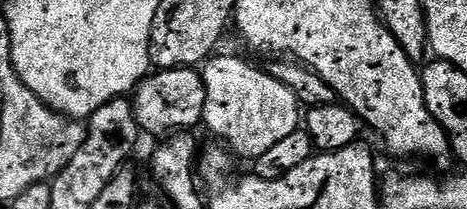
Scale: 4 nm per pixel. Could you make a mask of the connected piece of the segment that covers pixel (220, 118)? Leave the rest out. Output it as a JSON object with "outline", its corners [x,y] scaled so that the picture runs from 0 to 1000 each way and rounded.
{"outline":[[[456,268],[437,301],[435,368],[443,421],[443,498],[435,569],[437,617],[448,617],[458,641],[458,665],[471,670],[510,761],[533,756],[546,766],[574,727],[597,670],[623,651],[649,584],[649,507],[636,483],[634,450],[615,402],[576,354],[574,330],[540,316],[516,278],[465,278]]]}

